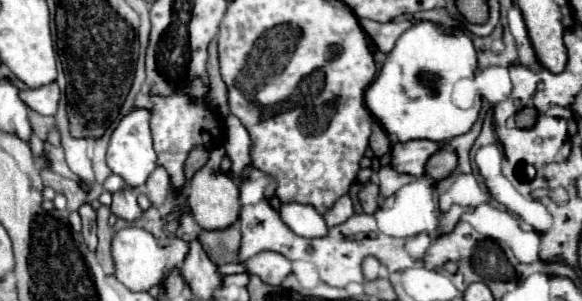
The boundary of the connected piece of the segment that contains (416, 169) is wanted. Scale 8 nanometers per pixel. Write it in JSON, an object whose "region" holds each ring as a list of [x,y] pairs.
{"region":[[[408,141],[408,143],[396,143],[392,147],[392,167],[400,173],[408,173],[414,177],[424,175],[426,161],[440,151],[440,143],[436,141]]]}

